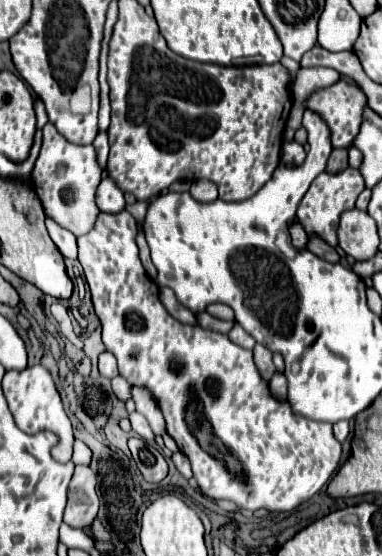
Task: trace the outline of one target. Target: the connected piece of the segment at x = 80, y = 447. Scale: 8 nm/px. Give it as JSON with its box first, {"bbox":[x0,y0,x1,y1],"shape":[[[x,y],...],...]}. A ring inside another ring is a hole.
{"bbox":[71,439,91,465],"shape":[[[75,439],[75,447],[73,447],[73,459],[71,459],[75,465],[89,465],[89,461],[91,461],[91,449],[83,443],[83,441],[79,441],[79,439]]]}

